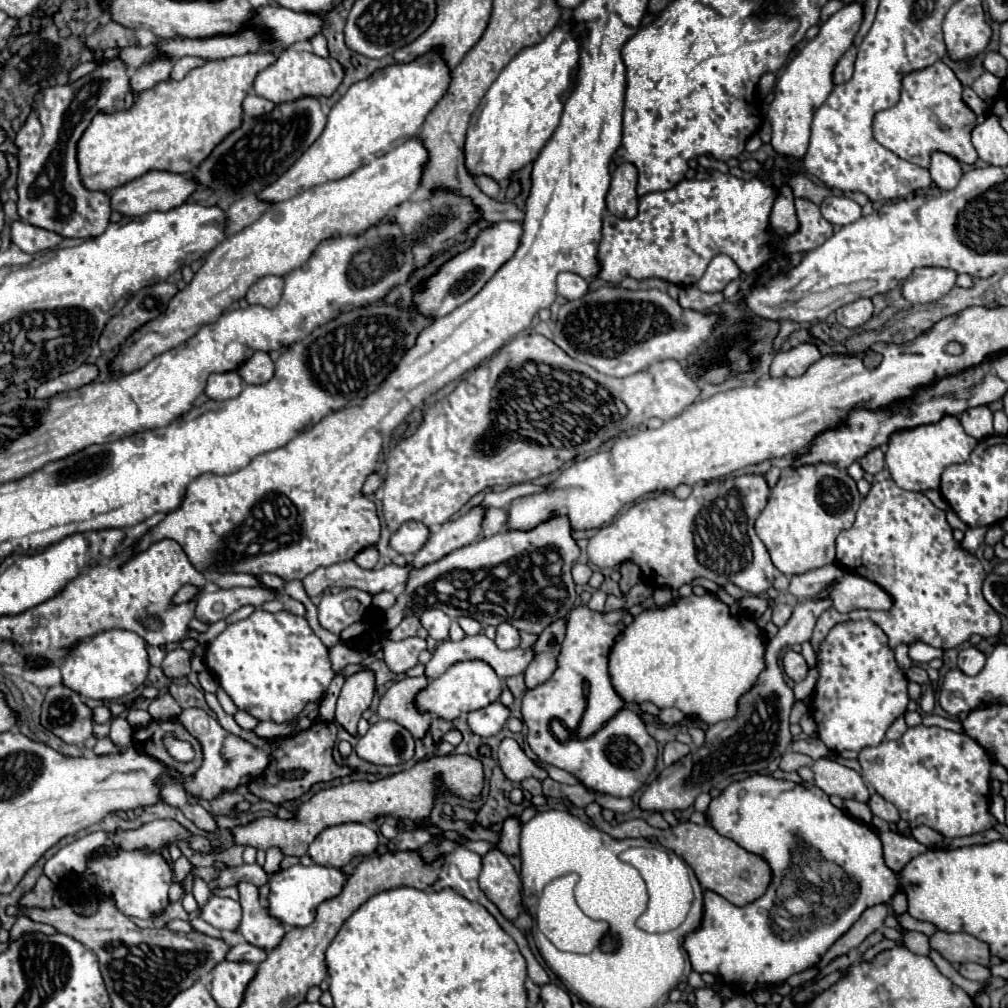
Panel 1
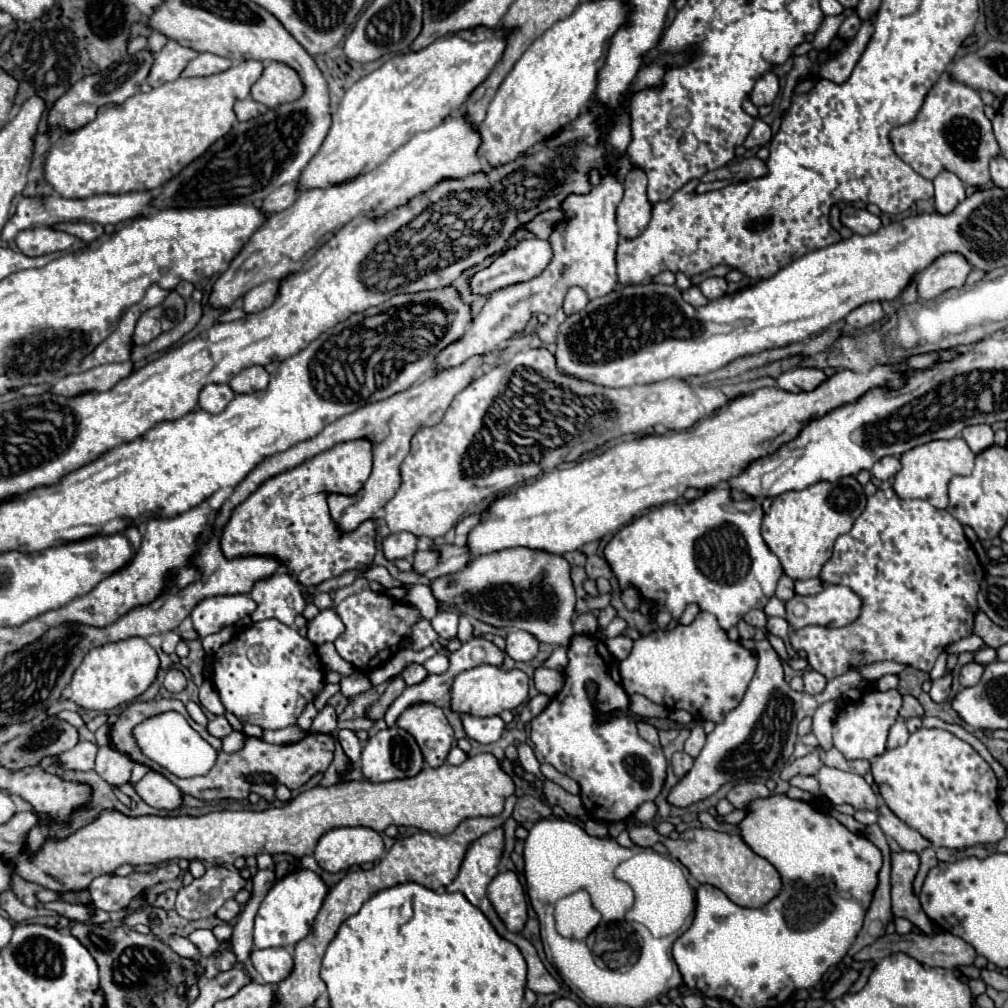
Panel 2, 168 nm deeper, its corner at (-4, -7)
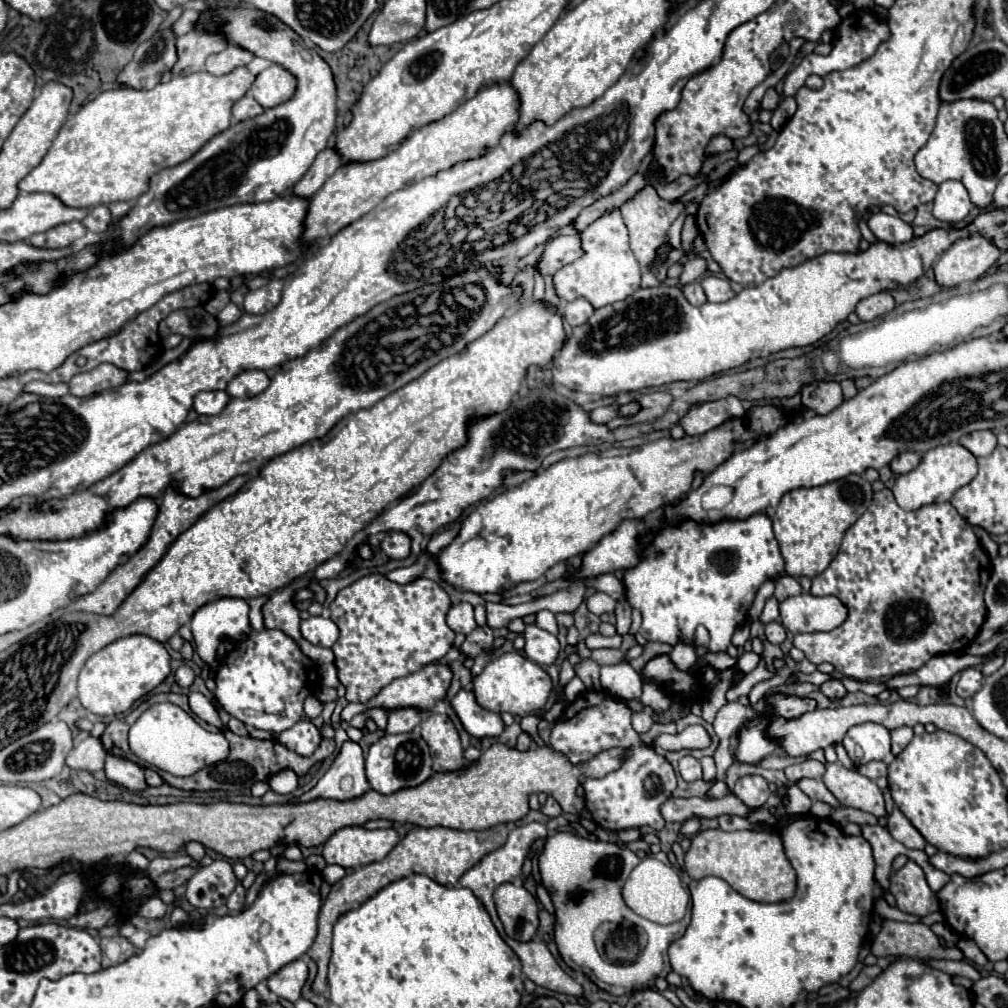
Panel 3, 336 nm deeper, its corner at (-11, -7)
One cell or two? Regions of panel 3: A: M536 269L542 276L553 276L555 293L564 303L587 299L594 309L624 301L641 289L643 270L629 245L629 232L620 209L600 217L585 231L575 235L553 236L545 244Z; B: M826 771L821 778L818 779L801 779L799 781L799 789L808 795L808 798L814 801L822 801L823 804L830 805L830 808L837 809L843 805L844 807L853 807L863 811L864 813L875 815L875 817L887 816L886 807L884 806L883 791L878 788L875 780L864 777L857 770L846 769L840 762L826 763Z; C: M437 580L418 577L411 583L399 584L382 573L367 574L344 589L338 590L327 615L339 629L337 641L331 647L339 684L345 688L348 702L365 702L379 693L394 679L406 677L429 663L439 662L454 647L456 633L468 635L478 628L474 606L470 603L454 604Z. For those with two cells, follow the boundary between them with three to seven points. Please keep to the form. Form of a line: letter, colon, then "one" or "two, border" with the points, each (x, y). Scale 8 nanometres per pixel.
A: two, border (580, 233), (583, 255), (572, 262), (564, 264), (552, 275)
B: two, border (821, 780), (830, 792), (841, 804)
C: two, border (453, 605), (446, 613), (446, 623), (455, 633)

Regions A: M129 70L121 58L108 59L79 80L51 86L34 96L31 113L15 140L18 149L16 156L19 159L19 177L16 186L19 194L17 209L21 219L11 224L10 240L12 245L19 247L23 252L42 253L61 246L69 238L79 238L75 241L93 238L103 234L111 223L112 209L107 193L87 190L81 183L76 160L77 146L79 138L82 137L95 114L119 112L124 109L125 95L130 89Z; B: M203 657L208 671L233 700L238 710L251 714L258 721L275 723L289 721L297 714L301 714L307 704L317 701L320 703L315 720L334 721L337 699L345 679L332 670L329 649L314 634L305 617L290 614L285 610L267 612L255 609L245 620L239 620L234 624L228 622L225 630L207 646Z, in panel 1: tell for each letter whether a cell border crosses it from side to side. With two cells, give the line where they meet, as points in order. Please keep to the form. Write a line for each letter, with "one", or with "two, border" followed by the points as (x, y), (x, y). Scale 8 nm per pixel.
A: two, border (21, 219), (39, 227), (55, 231), (65, 240)
B: two, border (336, 673), (321, 696), (320, 701)

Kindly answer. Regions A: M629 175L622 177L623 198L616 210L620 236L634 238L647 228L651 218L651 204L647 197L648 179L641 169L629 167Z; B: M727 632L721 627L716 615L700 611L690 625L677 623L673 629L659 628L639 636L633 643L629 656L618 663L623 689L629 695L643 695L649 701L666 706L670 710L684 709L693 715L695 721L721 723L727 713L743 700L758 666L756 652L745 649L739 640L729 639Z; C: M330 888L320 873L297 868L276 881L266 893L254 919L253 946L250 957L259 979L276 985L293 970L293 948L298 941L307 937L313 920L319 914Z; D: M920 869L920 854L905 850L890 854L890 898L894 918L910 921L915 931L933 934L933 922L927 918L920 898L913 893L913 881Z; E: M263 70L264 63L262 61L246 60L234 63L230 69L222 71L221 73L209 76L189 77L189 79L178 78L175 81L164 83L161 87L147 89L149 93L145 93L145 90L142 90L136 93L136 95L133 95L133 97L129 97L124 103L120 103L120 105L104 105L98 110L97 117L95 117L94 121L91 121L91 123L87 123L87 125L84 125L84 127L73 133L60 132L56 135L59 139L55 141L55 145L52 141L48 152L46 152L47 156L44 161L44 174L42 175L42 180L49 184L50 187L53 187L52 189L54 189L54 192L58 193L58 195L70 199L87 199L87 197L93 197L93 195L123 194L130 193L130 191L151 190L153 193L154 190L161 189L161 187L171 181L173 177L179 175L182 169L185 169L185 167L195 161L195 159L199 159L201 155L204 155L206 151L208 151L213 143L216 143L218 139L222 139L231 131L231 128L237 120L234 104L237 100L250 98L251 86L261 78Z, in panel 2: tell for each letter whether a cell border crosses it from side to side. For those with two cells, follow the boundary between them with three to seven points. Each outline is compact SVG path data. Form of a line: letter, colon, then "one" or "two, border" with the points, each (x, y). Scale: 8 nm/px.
A: one
B: one
C: two, border (254, 948), (271, 946), (287, 946), (290, 948)
D: one
E: one

